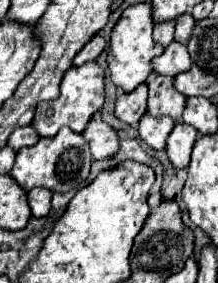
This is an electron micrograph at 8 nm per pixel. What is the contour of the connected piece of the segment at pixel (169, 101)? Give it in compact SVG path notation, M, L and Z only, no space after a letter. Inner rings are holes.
M153 76L149 80L149 108L147 112L153 116L167 114L175 120L181 120L185 108L185 96L173 88L171 76Z

